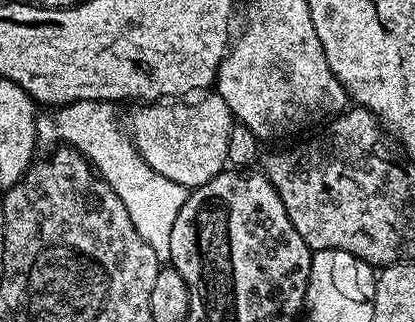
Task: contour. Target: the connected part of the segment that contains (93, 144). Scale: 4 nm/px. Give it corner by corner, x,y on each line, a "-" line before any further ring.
81,99
43,110
43,115
41,112
36,119
37,142
46,146
46,149
65,145
80,152
103,181
118,194
120,201
124,201
124,209
128,209
128,217
132,217
132,225
136,225
136,233
140,233
140,237
152,245
152,253
156,253
160,261
169,260
172,225
176,225
176,217
188,194
187,188
176,185
176,181
168,181
168,177
156,173
156,169
152,169
152,165
140,157
123,120
122,123
118,120
118,111
114,107
117,106
110,101

